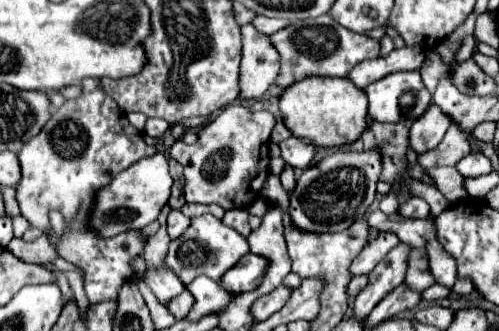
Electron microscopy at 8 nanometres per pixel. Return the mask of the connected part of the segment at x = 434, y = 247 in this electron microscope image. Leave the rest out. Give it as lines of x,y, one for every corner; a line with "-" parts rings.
437,240
428,241
426,250
437,283
452,288
457,278
455,259
444,251

